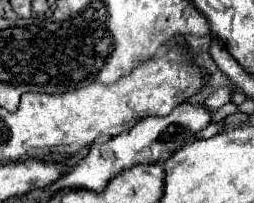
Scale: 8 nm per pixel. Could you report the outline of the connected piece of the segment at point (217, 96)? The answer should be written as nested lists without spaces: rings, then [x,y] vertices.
[[[220,87],[220,89],[216,89],[204,103],[206,103],[206,107],[210,107],[212,111],[216,111],[218,107],[230,103],[230,93],[232,93],[230,87]]]

